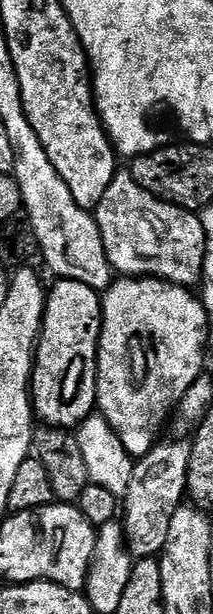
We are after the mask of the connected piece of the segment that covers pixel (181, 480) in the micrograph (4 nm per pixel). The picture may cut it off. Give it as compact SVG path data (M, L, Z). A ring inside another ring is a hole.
M185 439L175 440L157 443L146 457L134 464L130 489L122 500L122 525L128 550L138 560L148 560L162 552L174 514L187 495L192 446Z

